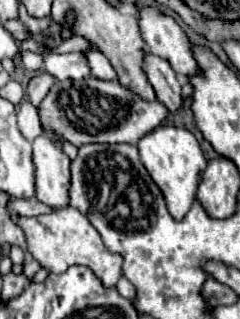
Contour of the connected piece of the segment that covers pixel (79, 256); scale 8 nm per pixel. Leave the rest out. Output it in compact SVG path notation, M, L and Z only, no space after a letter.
M72 206L54 210L52 214L44 214L44 216L36 216L36 218L16 216L16 220L26 234L30 254L48 272L60 274L60 272L66 272L70 266L86 266L98 276L98 280L106 288L112 288L118 282L118 278L122 276L122 256L106 250L98 230L94 230L90 220L82 212L74 210Z

